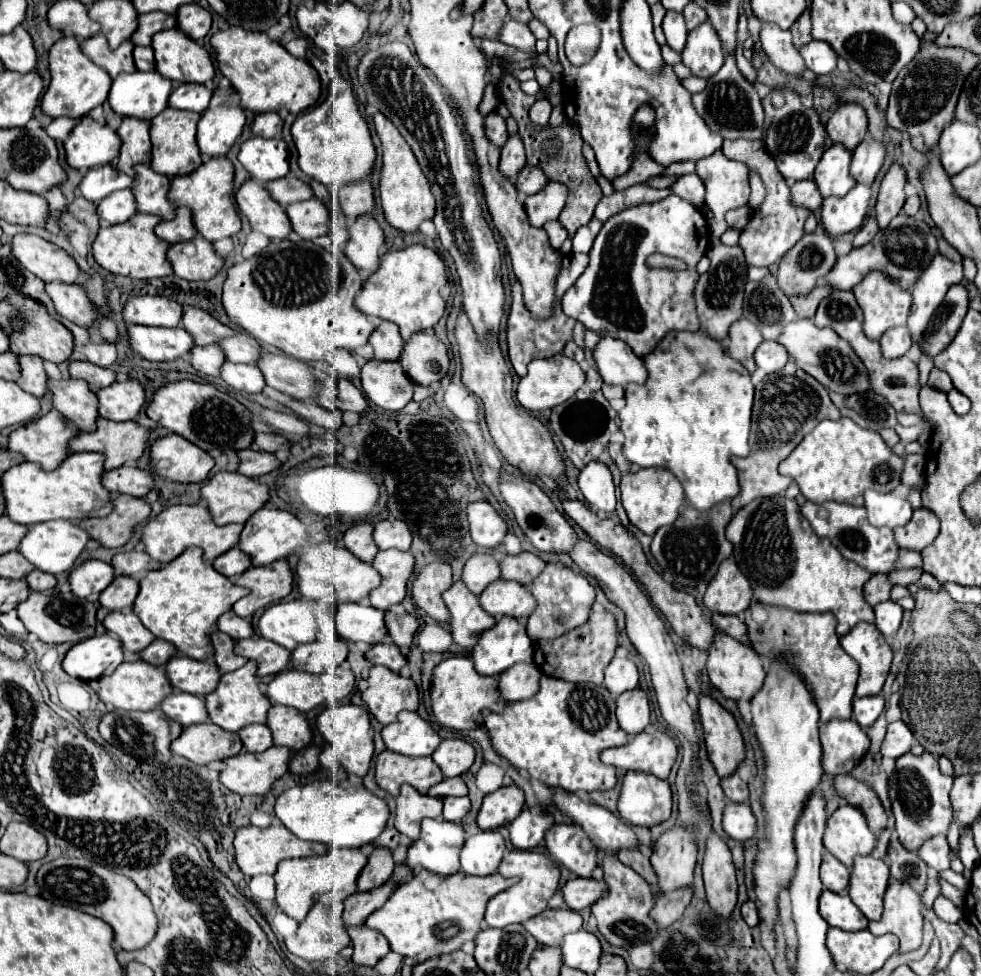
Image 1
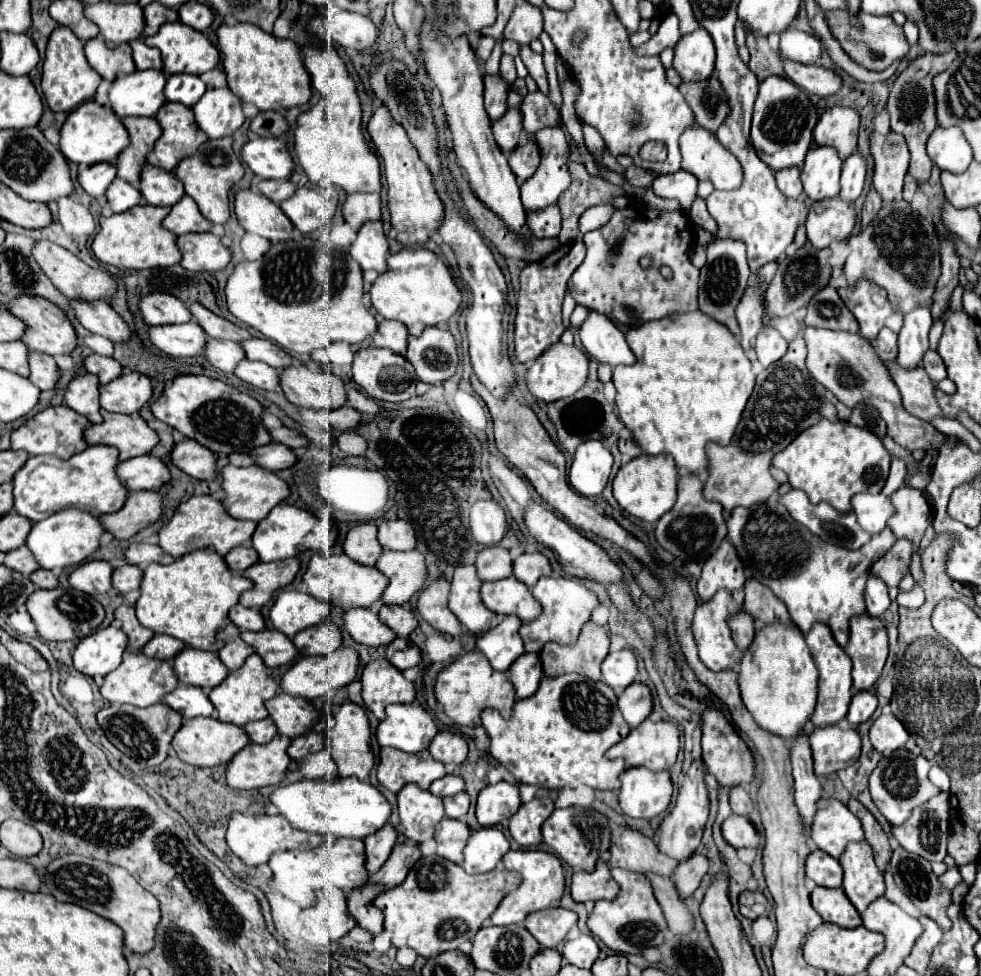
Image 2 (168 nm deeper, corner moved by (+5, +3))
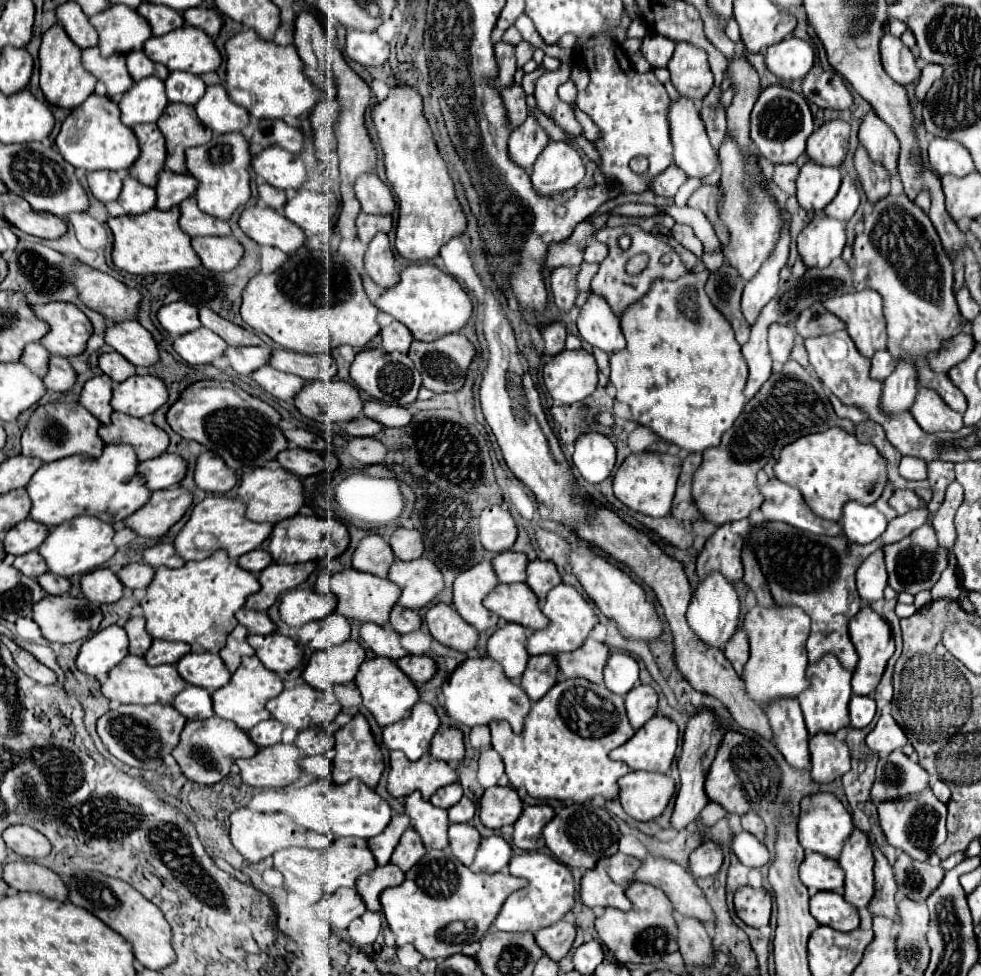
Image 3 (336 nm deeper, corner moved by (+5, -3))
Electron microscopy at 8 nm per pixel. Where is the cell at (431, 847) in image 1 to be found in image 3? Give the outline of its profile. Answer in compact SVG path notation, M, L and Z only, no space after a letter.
M451 824L449 826L449 848L451 854L469 866L475 858L475 852L479 848L479 832L471 824Z

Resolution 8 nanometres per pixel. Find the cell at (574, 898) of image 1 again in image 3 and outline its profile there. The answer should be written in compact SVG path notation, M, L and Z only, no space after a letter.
M615 854L601 858L593 870L581 878L581 902L589 908L613 906L619 910L629 910L631 902L625 896L625 888L635 880L635 870L639 860L625 854Z

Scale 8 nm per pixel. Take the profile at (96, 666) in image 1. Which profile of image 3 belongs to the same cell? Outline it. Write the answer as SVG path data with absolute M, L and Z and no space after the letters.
M113 624L83 642L77 656L77 668L87 676L103 680L127 654L127 632Z

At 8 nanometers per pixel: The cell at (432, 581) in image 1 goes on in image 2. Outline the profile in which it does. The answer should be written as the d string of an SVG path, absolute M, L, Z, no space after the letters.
M437 580L431 582L419 596L417 610L425 622L429 622L435 630L451 636L459 636L463 632L461 622L447 606L449 600L449 582Z

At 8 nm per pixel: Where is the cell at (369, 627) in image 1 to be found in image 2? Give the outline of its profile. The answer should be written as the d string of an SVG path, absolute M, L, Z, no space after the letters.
M351 608L345 612L345 628L351 634L351 638L365 646L389 646L397 634L387 628L379 618L377 612L371 608Z

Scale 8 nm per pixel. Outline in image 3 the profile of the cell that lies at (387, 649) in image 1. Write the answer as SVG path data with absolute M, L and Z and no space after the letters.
M423 654L423 656L403 656L397 660L397 666L413 680L413 682L427 682L435 672L437 672L437 664L431 656Z

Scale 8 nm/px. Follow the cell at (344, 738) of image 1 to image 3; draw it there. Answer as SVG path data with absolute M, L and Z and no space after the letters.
M355 714L351 718L349 724L345 724L343 728L339 728L335 732L335 758L333 758L333 780L337 784L343 784L351 778L359 778L363 780L369 788L375 788L381 774L385 770L383 764L383 754L379 750L379 746L375 744L375 738L371 734L369 722L365 720L363 714Z

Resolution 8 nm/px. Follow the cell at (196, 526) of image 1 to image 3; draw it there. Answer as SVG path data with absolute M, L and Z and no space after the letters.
M207 496L203 502L199 502L193 512L189 522L181 528L181 532L177 534L173 546L175 552L185 560L203 560L203 552L195 550L193 546L193 538L199 532L207 532L213 534L217 538L217 548L223 548L231 558L239 558L255 548L261 546L261 542L271 534L271 524L255 524L251 520L245 518L245 504L237 498L225 498L225 496Z

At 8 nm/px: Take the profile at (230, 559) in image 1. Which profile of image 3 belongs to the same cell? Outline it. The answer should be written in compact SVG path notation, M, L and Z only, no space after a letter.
M257 548L257 550L253 550L253 552L243 554L243 556L237 560L237 564L239 564L241 568L245 568L247 572L259 574L263 568L267 568L267 566L271 564L271 556L269 556L265 550Z

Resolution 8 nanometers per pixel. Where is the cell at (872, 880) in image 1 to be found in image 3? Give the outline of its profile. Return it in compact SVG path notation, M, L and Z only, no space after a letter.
M855 830L839 856L839 866L845 870L845 900L857 910L867 908L875 896L873 884L873 852L867 834Z

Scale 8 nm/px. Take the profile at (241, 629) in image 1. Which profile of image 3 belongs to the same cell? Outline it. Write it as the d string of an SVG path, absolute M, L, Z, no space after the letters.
M241 608L235 618L239 620L239 624L243 624L249 634L273 634L275 632L275 624L269 620L267 612L255 612L255 610L247 610Z

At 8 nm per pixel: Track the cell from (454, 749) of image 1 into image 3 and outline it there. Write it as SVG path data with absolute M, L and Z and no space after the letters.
M441 726L439 732L435 734L429 754L437 760L443 760L447 764L457 764L465 756L465 746L463 746L463 734L457 728L451 726Z

